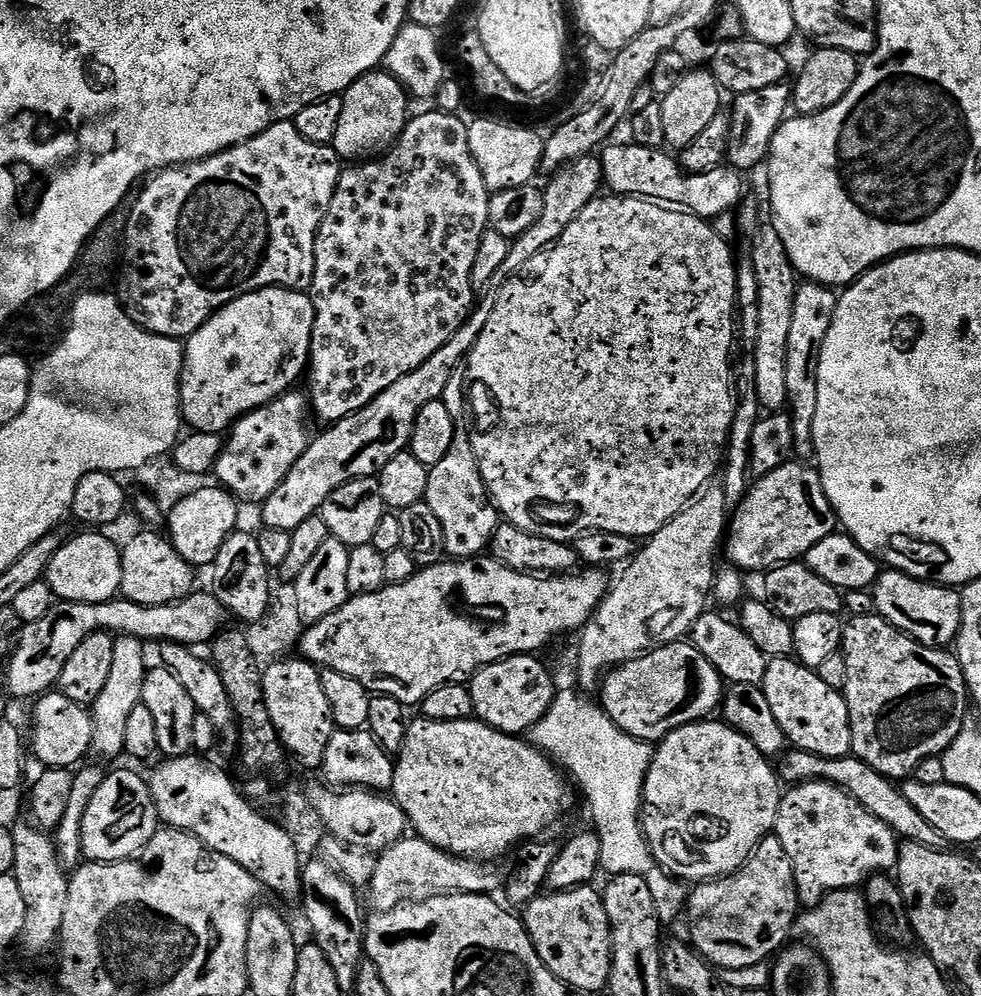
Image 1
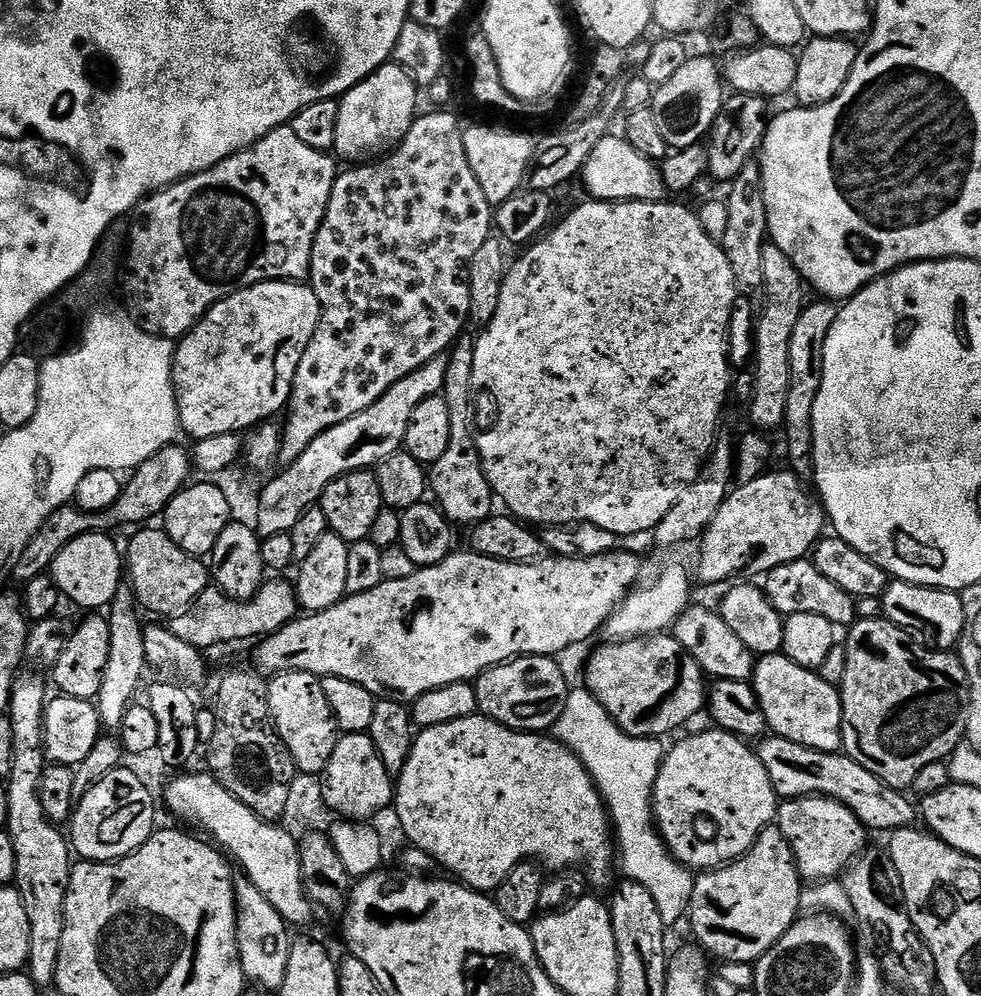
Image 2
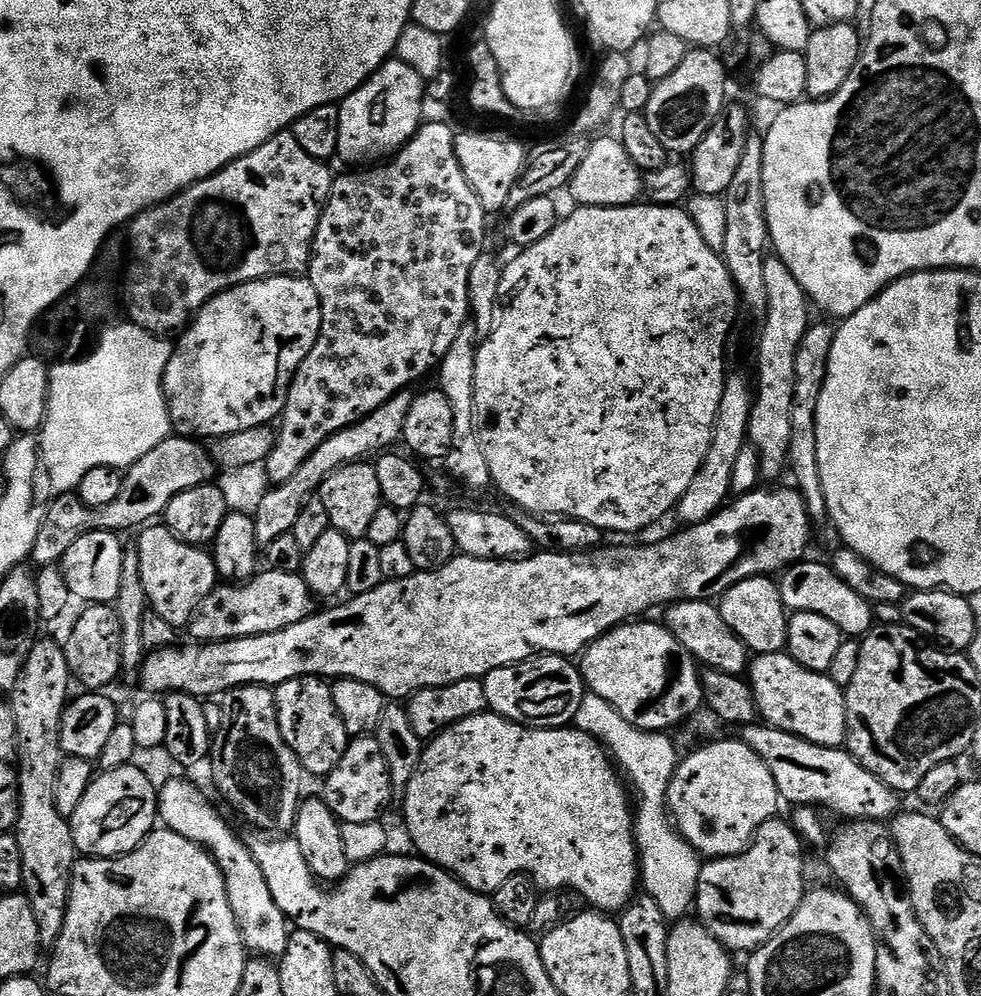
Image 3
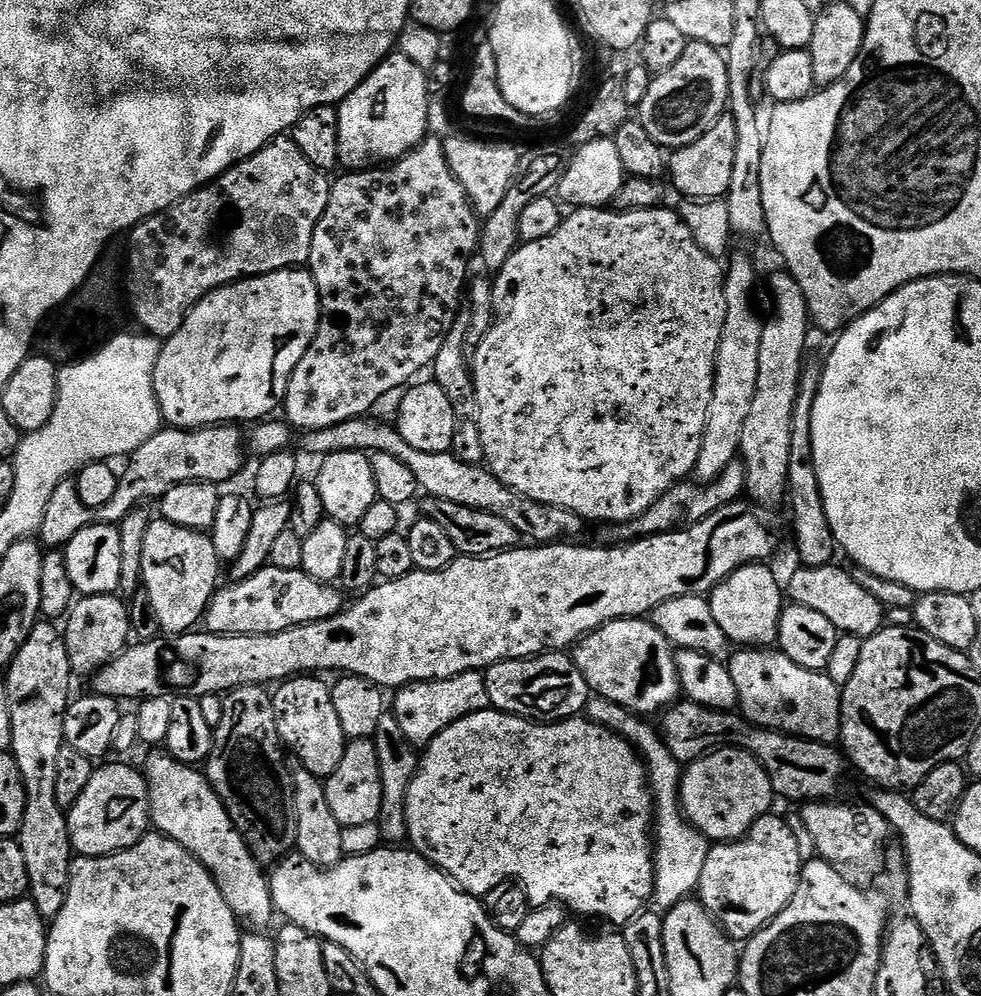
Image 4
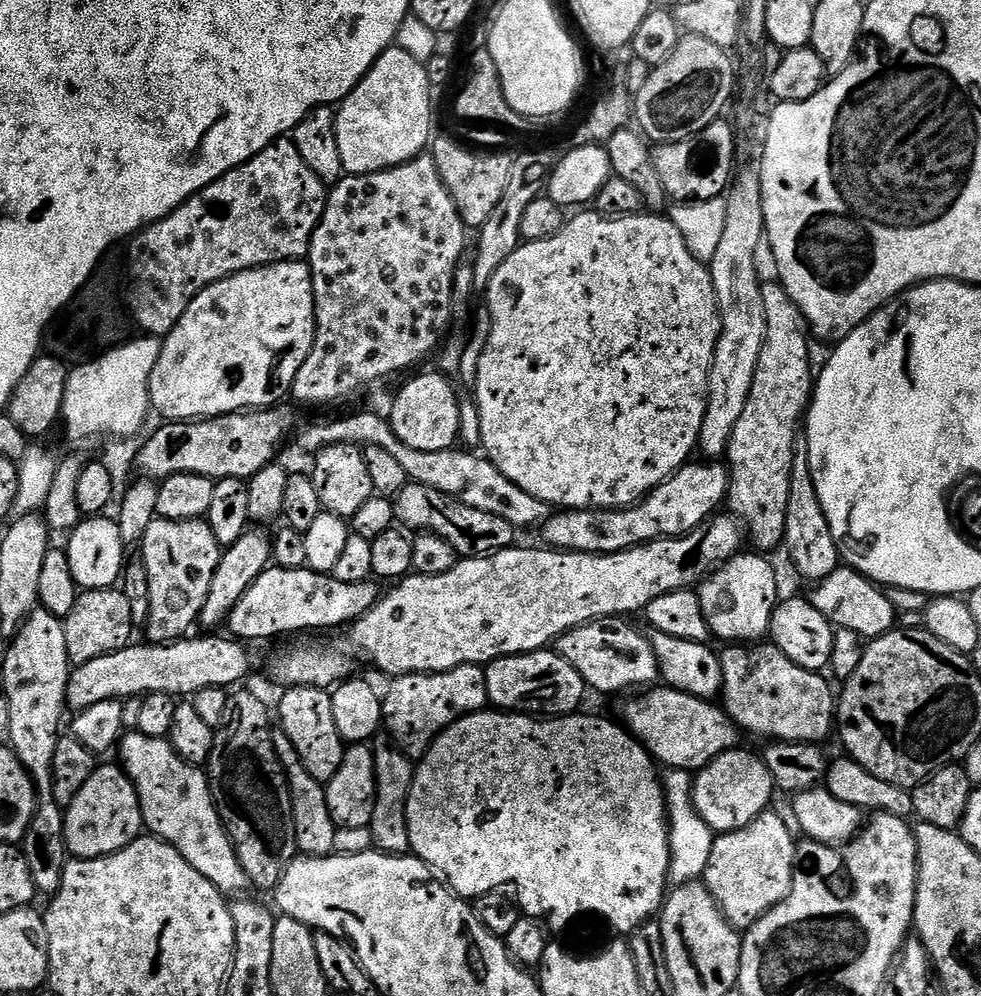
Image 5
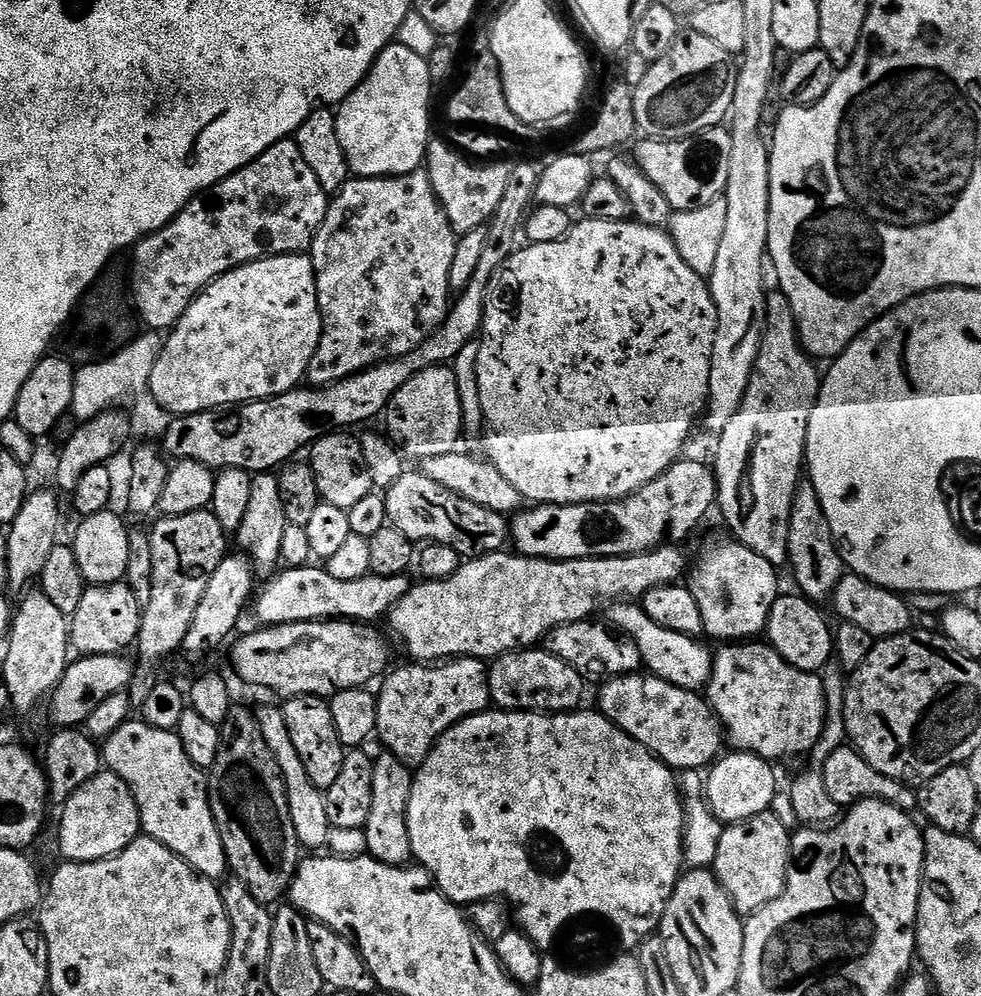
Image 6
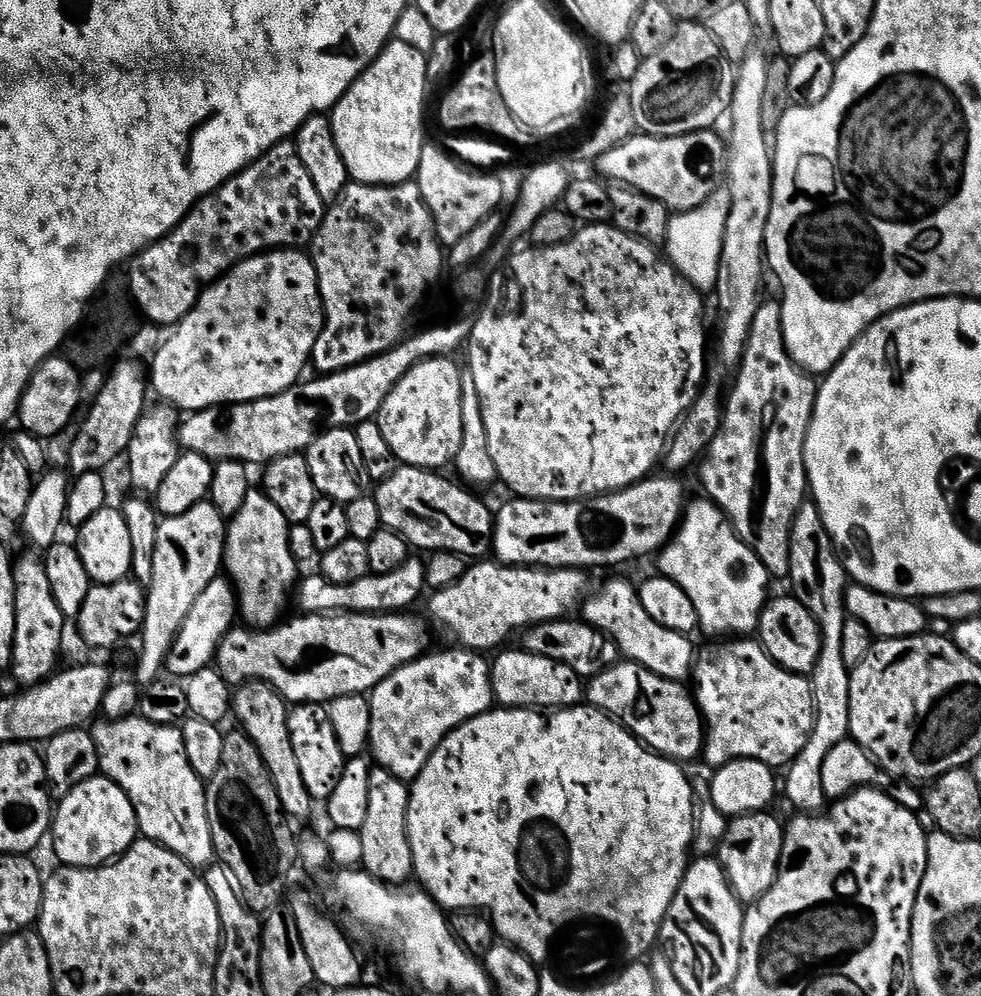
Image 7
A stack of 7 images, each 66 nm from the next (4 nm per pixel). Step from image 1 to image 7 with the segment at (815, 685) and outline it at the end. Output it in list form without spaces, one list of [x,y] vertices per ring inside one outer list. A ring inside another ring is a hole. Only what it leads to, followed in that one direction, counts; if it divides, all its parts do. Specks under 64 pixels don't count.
[[[732,638],[727,642],[712,642],[709,648],[701,647],[694,661],[695,680],[696,704],[706,725],[702,760],[709,764],[709,769],[721,768],[731,760],[760,760],[780,770],[791,764],[806,746],[816,717],[812,681],[807,675],[786,671],[755,639]]]

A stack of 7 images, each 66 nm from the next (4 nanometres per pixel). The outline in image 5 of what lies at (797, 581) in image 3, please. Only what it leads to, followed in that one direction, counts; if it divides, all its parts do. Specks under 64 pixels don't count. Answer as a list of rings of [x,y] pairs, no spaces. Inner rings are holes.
[[[841,566],[827,580],[819,581],[810,593],[814,610],[830,621],[833,629],[854,630],[865,641],[877,640],[879,636],[893,631],[898,624],[896,607],[890,602],[887,591],[881,585],[863,576],[855,568]]]

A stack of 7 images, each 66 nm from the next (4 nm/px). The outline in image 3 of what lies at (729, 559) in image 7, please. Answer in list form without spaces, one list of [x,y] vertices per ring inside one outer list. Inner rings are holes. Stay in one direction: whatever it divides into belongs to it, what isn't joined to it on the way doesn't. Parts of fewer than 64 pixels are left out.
[[[771,575],[755,576],[738,582],[719,597],[718,607],[726,626],[738,634],[740,641],[756,654],[774,654],[788,647],[788,618],[779,583]]]

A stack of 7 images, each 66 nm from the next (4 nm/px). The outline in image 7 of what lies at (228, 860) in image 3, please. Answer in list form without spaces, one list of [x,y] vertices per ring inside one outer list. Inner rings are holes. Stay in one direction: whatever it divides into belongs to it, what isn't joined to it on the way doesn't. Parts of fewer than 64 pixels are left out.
[[[127,716],[124,720],[105,719],[91,729],[94,742],[98,746],[100,772],[107,776],[130,798],[136,811],[136,827],[145,840],[158,842],[166,850],[178,854],[190,867],[203,870],[213,863],[216,851],[210,834],[210,818],[206,814],[205,781],[190,766],[186,758],[186,746],[182,742],[180,728],[170,724],[155,724],[143,716]]]

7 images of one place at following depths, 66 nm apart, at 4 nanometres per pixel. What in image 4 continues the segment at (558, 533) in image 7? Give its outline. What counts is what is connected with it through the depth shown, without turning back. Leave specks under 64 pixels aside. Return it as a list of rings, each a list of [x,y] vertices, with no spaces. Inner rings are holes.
[[[734,462],[720,476],[719,480],[705,486],[699,482],[681,482],[666,492],[650,510],[646,510],[637,520],[626,524],[611,525],[610,532],[617,536],[617,541],[631,542],[642,536],[657,536],[663,532],[675,532],[689,524],[696,524],[712,512],[723,508],[725,504],[737,503],[745,495],[743,463]]]

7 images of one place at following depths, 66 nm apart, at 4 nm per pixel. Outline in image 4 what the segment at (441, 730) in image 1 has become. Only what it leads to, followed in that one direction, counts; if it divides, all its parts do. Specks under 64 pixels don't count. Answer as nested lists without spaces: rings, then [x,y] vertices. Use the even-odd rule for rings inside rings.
[[[489,710],[471,712],[458,722],[446,726],[431,740],[420,756],[410,790],[406,794],[407,843],[436,868],[447,872],[465,892],[482,898],[494,886],[515,882],[524,889],[529,905],[559,904],[569,913],[581,912],[584,916],[601,916],[612,924],[623,926],[645,911],[644,904],[653,899],[656,887],[654,859],[654,797],[650,791],[650,776],[639,752],[617,732],[603,728],[587,718],[573,718],[555,722],[524,720],[509,712]]]

